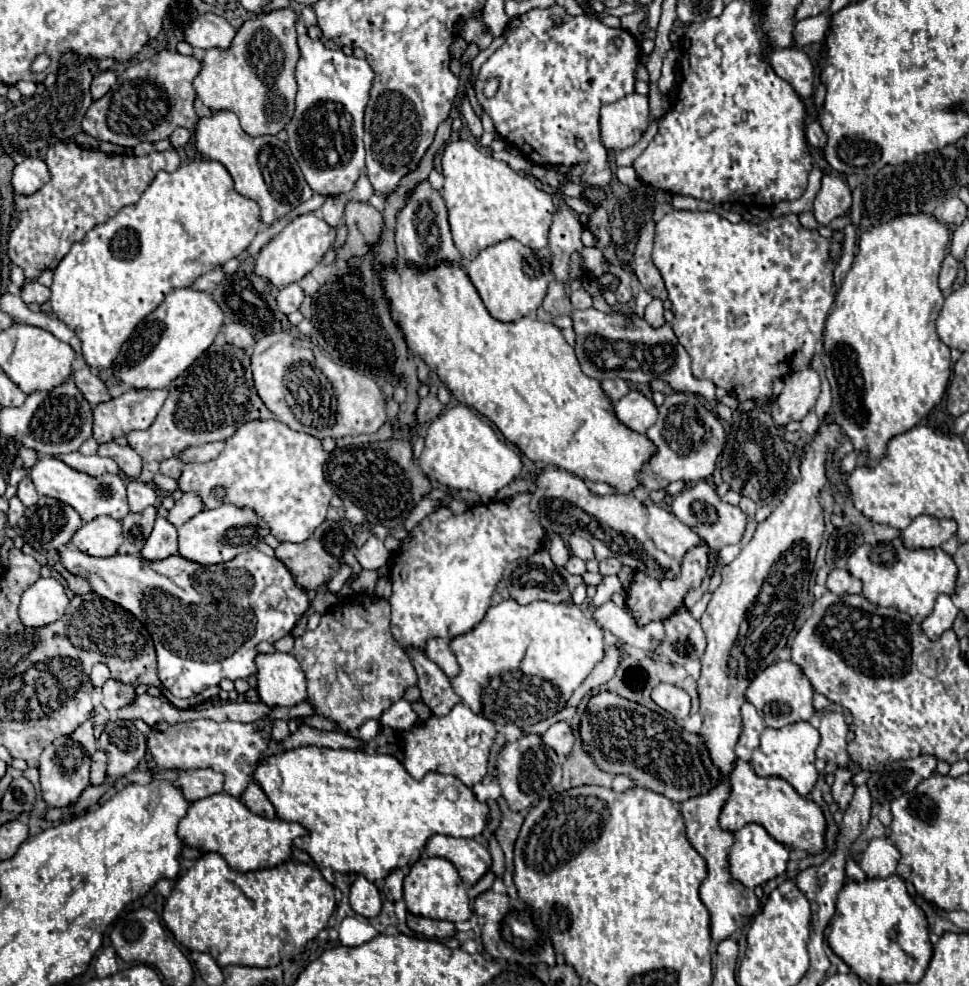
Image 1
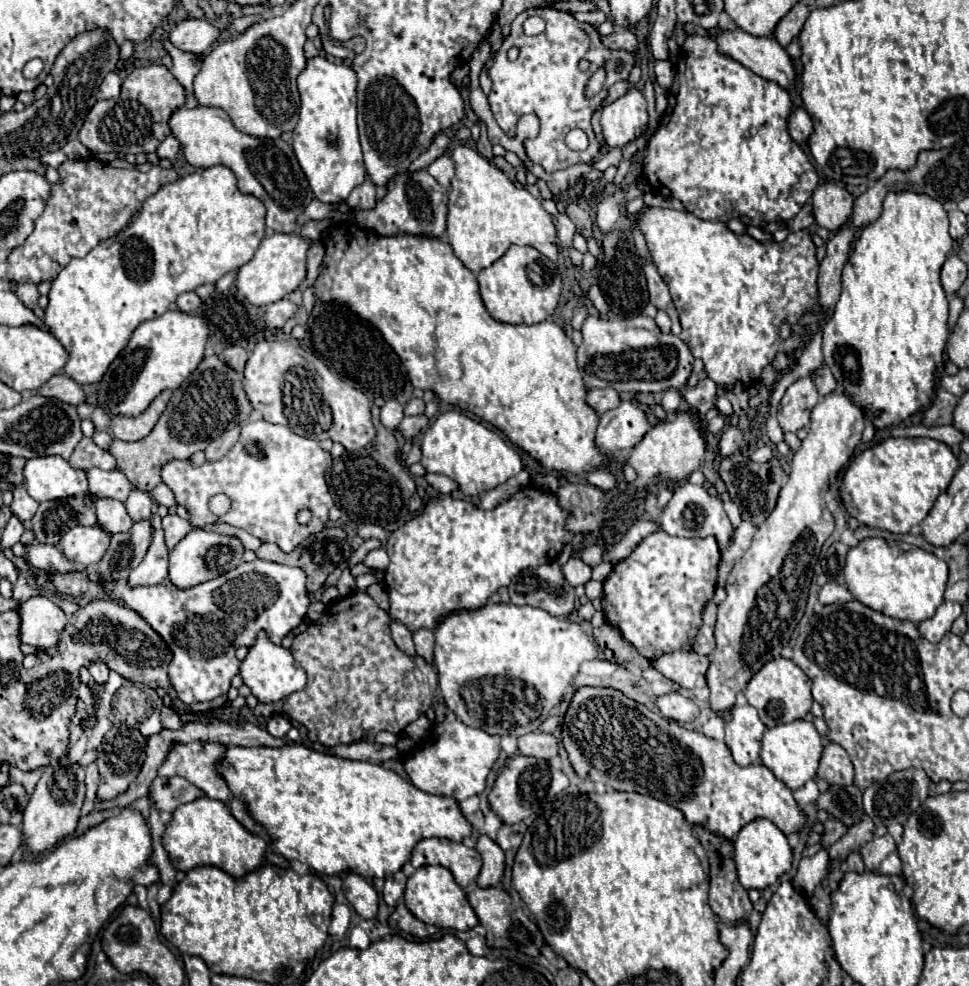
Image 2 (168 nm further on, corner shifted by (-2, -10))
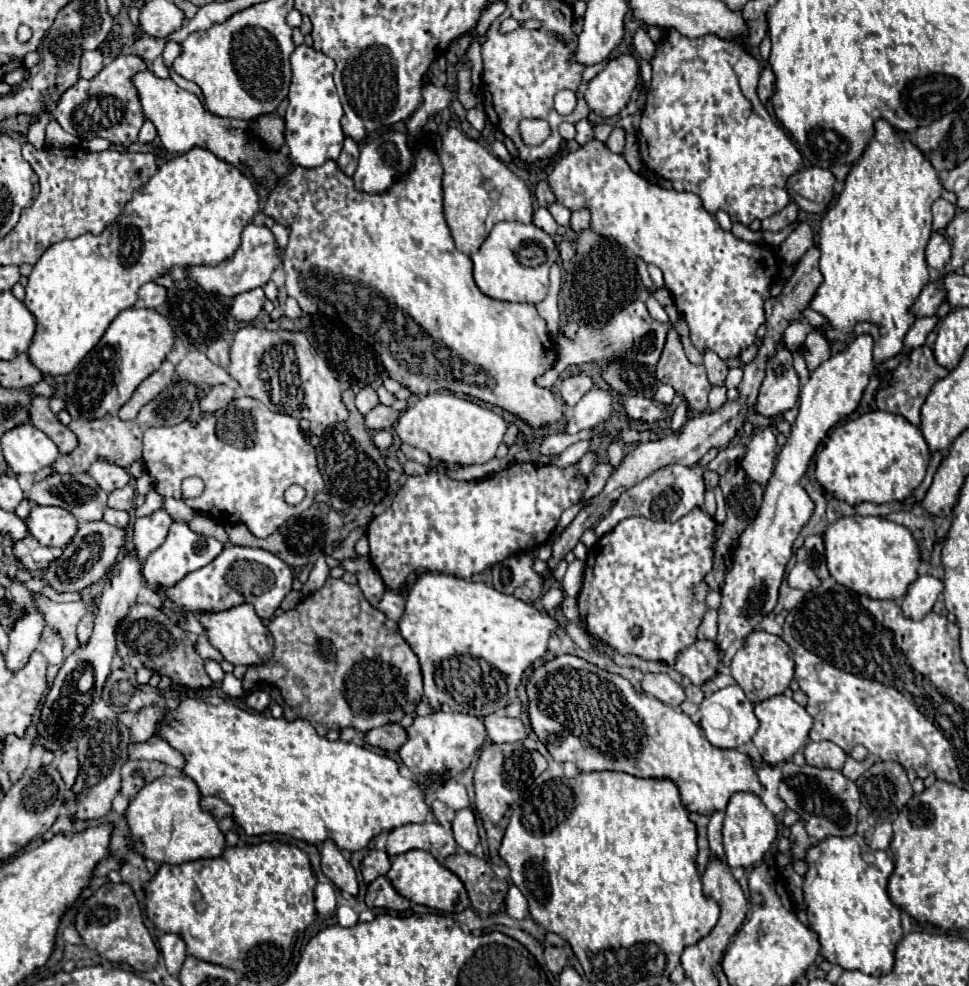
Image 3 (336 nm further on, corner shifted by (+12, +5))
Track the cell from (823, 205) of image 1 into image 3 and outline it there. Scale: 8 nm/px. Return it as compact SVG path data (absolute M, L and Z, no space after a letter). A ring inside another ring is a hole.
M809 167L787 181L787 193L807 213L821 213L833 199L835 177L831 171L821 167Z

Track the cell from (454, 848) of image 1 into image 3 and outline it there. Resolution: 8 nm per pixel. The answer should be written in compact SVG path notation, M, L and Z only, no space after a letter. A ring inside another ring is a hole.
M435 821L407 823L387 833L385 851L389 857L395 857L411 849L429 851L433 857L437 857L437 861L443 861L445 857L457 851L457 843L453 841L453 831L445 829Z

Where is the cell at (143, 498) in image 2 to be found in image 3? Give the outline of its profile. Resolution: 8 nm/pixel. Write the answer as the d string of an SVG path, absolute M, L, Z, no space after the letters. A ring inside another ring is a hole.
M125 485L113 493L109 493L109 507L111 509L125 509L125 511L133 511L135 509L135 487L133 485Z

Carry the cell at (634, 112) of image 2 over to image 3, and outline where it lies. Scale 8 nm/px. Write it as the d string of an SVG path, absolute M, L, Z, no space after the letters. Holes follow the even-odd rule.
M631 53L619 55L607 63L587 85L585 101L591 111L611 117L617 115L629 101L639 83L639 63Z

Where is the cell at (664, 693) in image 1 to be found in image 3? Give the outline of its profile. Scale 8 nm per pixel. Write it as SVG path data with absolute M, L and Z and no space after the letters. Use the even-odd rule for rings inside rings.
M647 673L641 679L641 687L647 695L657 697L665 705L679 707L685 701L685 691L679 683L675 683L669 675L665 673Z

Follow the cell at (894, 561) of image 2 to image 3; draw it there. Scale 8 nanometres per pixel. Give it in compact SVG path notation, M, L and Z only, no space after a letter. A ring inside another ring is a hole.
M843 515L825 529L823 543L825 563L831 577L839 585L871 599L899 601L905 595L905 585L917 577L921 563L919 545L909 529L881 517Z

